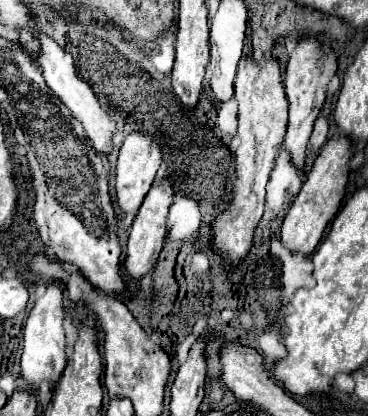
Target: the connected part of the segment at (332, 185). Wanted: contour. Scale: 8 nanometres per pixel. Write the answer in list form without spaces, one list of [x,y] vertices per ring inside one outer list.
[[[336,135],[332,137],[320,151],[318,159],[314,161],[312,171],[308,173],[300,193],[294,199],[292,209],[288,211],[288,215],[282,221],[282,229],[280,229],[280,241],[282,247],[292,251],[292,253],[300,253],[300,255],[312,255],[316,245],[320,243],[326,225],[334,219],[334,215],[340,209],[342,197],[344,197],[344,189],[348,183],[348,161],[352,157],[352,143],[348,141],[348,137],[344,135]]]

